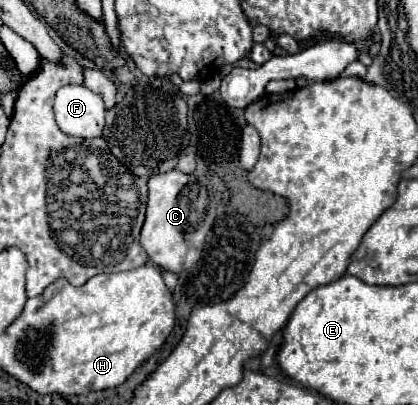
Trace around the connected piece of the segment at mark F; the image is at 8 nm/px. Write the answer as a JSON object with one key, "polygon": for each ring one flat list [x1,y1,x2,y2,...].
{"polygon":[[83,85,61,87,55,95,55,121,73,137,101,137,105,111,103,99]]}

